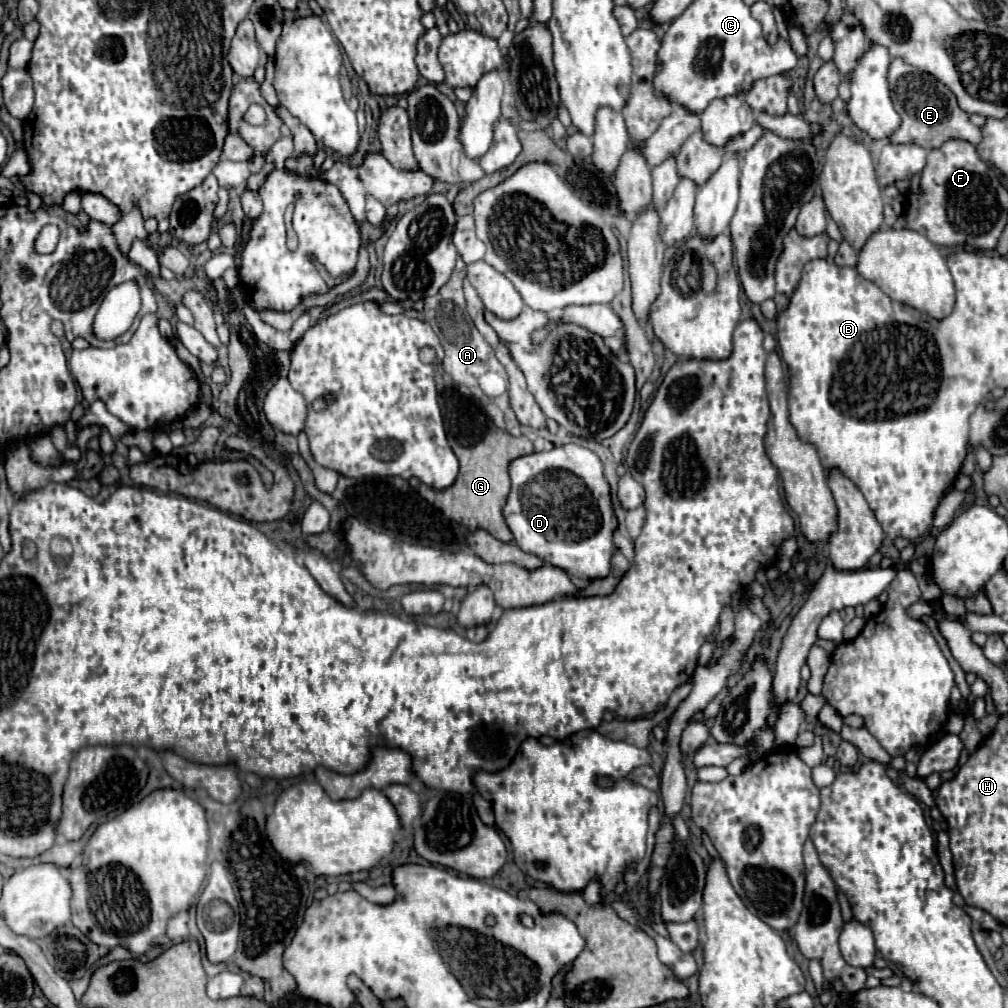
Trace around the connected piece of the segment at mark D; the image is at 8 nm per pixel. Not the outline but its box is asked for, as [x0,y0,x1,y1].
[504,445,618,579]

